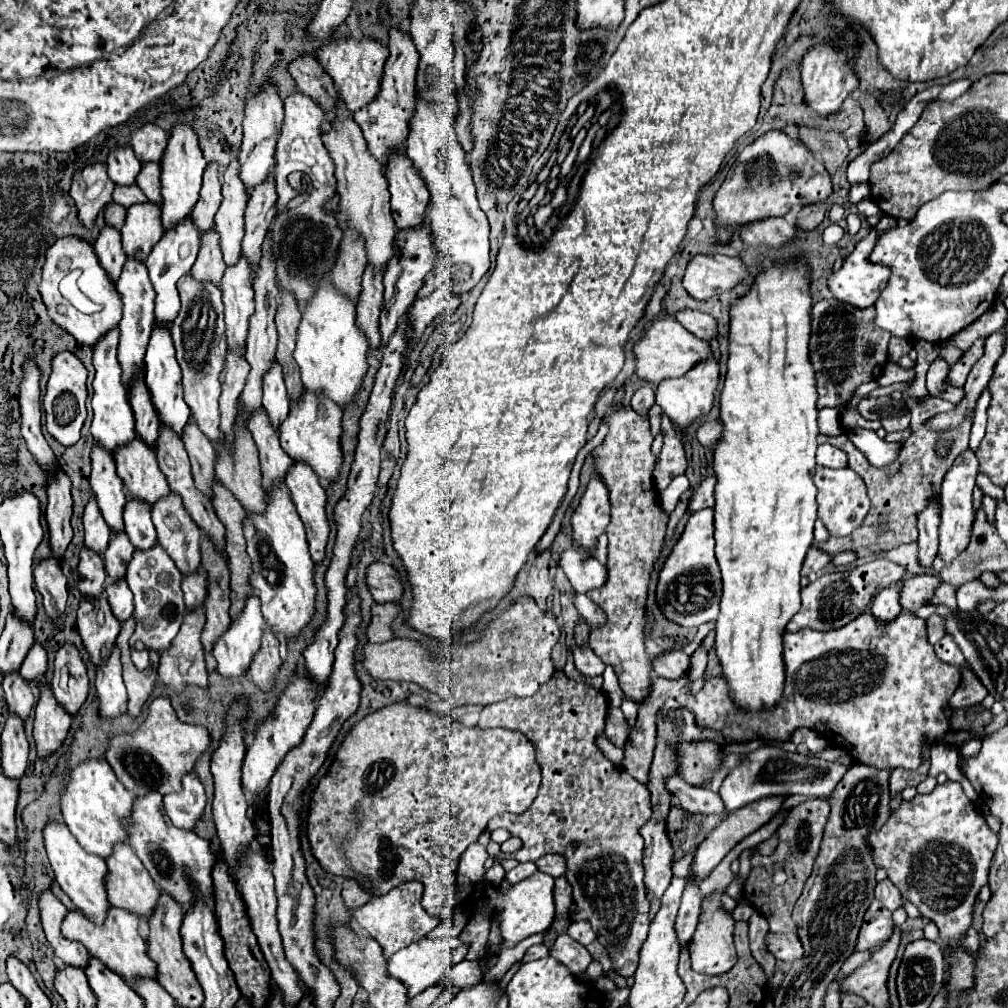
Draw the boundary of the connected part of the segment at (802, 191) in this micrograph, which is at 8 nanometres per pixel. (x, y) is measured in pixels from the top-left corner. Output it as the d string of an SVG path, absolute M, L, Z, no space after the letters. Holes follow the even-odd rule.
M770 130L740 152L714 198L718 238L720 242L728 242L732 238L732 228L768 216L784 216L798 204L826 202L830 194L832 182L824 164L818 162L800 140L792 140L782 130ZM792 172L800 174L792 176Z

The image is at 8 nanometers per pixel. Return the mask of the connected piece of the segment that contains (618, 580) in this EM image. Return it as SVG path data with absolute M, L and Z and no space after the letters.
M616 404L608 408L602 418L608 424L608 434L600 446L596 446L590 456L594 460L594 474L604 480L612 504L612 520L608 524L608 580L604 586L588 590L586 596L600 606L606 614L606 624L590 632L590 648L608 666L614 668L620 688L636 704L642 704L652 686L652 664L644 646L644 604L646 586L650 580L652 566L662 550L666 538L666 526L670 514L660 506L658 490L652 480L654 454L650 432L650 420L644 420L632 406Z

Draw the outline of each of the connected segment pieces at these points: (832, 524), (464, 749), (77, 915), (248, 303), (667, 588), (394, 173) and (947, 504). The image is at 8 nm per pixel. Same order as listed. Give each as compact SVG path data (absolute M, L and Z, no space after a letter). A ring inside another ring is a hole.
M818 466L814 474L814 484L818 486L818 516L826 524L828 532L834 536L848 536L870 510L870 498L866 494L864 480L850 468L828 470Z
M398 702L398 704L390 704L390 706L384 706L380 708L378 712L374 714L368 714L364 716L362 720L358 720L352 730L344 736L344 742L340 744L338 752L336 752L336 758L328 770L328 774L316 784L316 788L312 790L310 794L310 810L308 810L308 822L306 822L306 830L308 830L308 842L312 846L312 854L316 856L316 860L320 862L320 866L326 870L326 872L332 872L332 874L338 874L338 876L344 876L344 878L354 878L358 880L360 888L364 888L366 892L370 892L372 896L384 896L388 894L392 888L404 884L404 882L410 882L410 880L416 880L416 882L422 882L424 884L424 896L422 896L422 908L440 918L440 922L446 922L446 924L452 924L454 922L454 912L456 908L464 906L470 916L474 912L480 912L480 914L488 914L488 916L496 916L498 918L498 928L500 928L500 940L502 940L502 948L510 948L510 946L516 946L518 942L522 942L524 938L532 936L532 934L538 934L542 930L546 930L552 920L554 920L554 878L548 876L548 874L542 874L542 872L534 872L530 878L510 886L506 892L500 892L498 888L494 888L492 884L476 884L474 888L474 894L470 898L464 898L460 900L458 896L458 882L456 882L456 868L458 868L458 860L460 860L460 854L472 844L478 840L478 836L486 830L486 824L492 816L496 814L502 814L502 812L524 812L532 800L536 798L536 792L538 792L538 786L540 786L540 766L536 764L536 758L534 758L534 746L532 742L520 734L520 732L512 732L512 730L502 730L502 728L490 728L490 730L480 730L480 728L466 728L458 722L452 722L448 718L442 718L442 716L432 716L428 714L426 710L418 708L418 706L410 706L406 702Z
M110 906L104 924L92 924L88 916L84 916L84 912L78 912L76 908L66 912L62 932L66 938L82 942L92 956L100 958L110 970L120 974L132 986L134 984L132 980L136 980L138 976L156 980L156 964L152 964L152 960L146 954L146 942L138 932L138 922L140 922L138 916L130 916L130 912L124 912L122 908Z
M240 256L234 266L226 266L220 288L224 292L224 314L226 314L226 338L228 348L244 348L248 336L248 320L254 312L252 292L252 264Z
M706 508L692 514L670 556L666 558L656 588L656 602L662 614L684 628L698 628L704 622L716 620L720 614L720 568L716 564L714 510ZM700 602L700 604L694 604Z
M390 152L386 164L386 178L392 194L392 218L398 228L418 226L424 220L428 206L428 188L420 176L416 176L416 168L412 168L412 160L408 160L402 152Z
M966 450L958 460L954 462L952 470L946 474L942 482L942 492L940 492L940 546L938 546L938 556L944 560L948 566L964 548L968 546L970 534L972 534L972 522L974 522L974 510L972 510L972 488L976 484L976 474L978 474L978 460L972 454L972 450Z

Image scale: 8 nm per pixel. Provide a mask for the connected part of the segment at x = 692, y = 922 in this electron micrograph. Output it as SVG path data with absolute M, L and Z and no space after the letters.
M694 880L686 882L686 890L682 896L682 904L676 916L676 936L680 938L680 948L686 948L686 944L690 942L696 924L698 924L698 916L700 916L700 896L698 896L698 886Z

